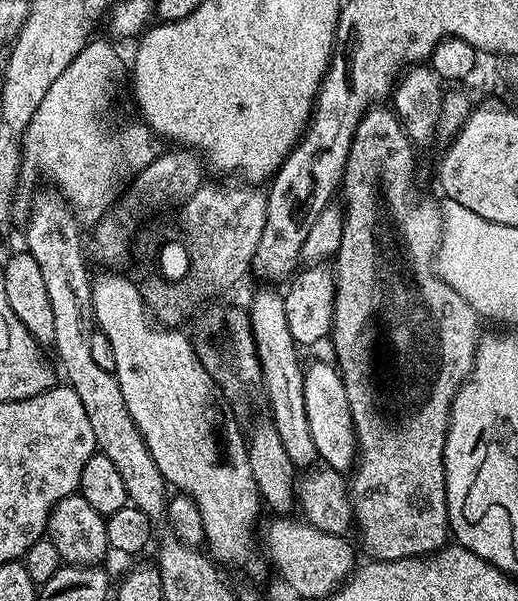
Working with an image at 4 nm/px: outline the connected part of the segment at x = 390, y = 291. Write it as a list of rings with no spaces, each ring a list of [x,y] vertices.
[[[375,108],[367,111],[356,128],[356,136],[352,140],[352,148],[348,152],[346,167],[340,183],[340,198],[344,203],[342,223],[344,234],[340,236],[340,248],[332,259],[334,271],[334,319],[330,328],[329,341],[334,342],[333,361],[344,380],[344,388],[348,392],[348,404],[354,421],[354,434],[358,437],[358,457],[356,465],[349,475],[350,498],[354,509],[356,534],[362,537],[362,550],[367,559],[375,562],[391,562],[405,558],[424,558],[427,554],[437,554],[447,545],[450,533],[450,517],[448,516],[448,492],[446,491],[446,473],[444,472],[444,444],[450,423],[450,405],[462,383],[470,376],[474,366],[474,354],[478,351],[480,317],[470,304],[449,287],[434,270],[434,257],[437,256],[441,244],[442,218],[441,208],[437,201],[430,199],[424,191],[418,190],[414,183],[414,150],[415,143],[406,134],[406,127],[398,121],[398,115],[390,108]]]

